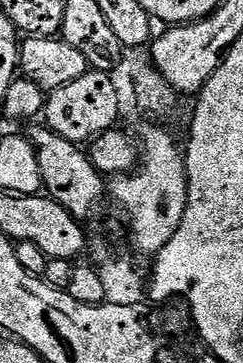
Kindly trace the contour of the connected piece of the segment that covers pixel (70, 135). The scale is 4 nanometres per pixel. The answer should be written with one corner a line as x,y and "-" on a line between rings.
90,71
66,87
58,87
47,94
42,114
47,128
54,130
62,139
73,141
78,146
91,143
107,129
117,128
120,117
120,93
116,90
113,78
107,73

